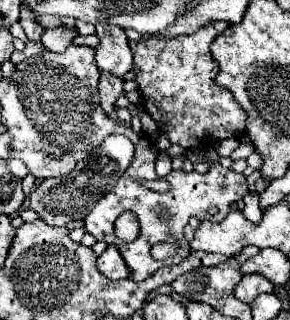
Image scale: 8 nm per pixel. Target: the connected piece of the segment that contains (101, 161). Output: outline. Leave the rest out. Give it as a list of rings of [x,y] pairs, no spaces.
[[[109,135],[85,159],[81,159],[81,163],[69,175],[43,179],[39,187],[33,189],[29,195],[31,201],[29,207],[35,209],[39,217],[51,227],[65,227],[71,221],[85,219],[95,207],[95,203],[107,191],[111,191],[111,187],[127,171],[131,159],[133,159],[133,143],[125,135]]]

